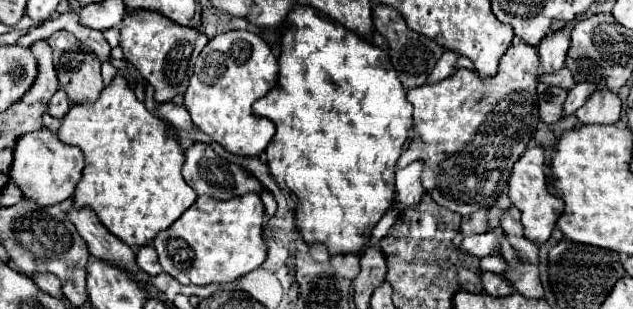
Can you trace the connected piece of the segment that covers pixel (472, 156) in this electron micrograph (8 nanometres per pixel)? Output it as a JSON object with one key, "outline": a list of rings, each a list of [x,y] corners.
{"outline":[[[514,41],[512,47],[502,55],[498,75],[494,79],[484,81],[476,77],[474,71],[458,69],[452,77],[436,85],[422,85],[420,89],[410,89],[408,101],[414,107],[414,139],[396,161],[396,167],[402,169],[408,163],[422,161],[422,187],[440,207],[446,207],[460,215],[468,215],[478,209],[490,209],[496,203],[500,191],[506,187],[508,177],[512,173],[512,165],[522,157],[540,121],[536,105],[538,75],[540,59],[536,49],[524,41]]]}

